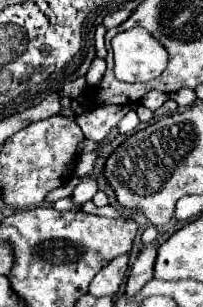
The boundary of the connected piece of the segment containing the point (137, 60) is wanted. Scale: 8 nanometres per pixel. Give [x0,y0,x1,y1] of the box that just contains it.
[113,28,167,82]

